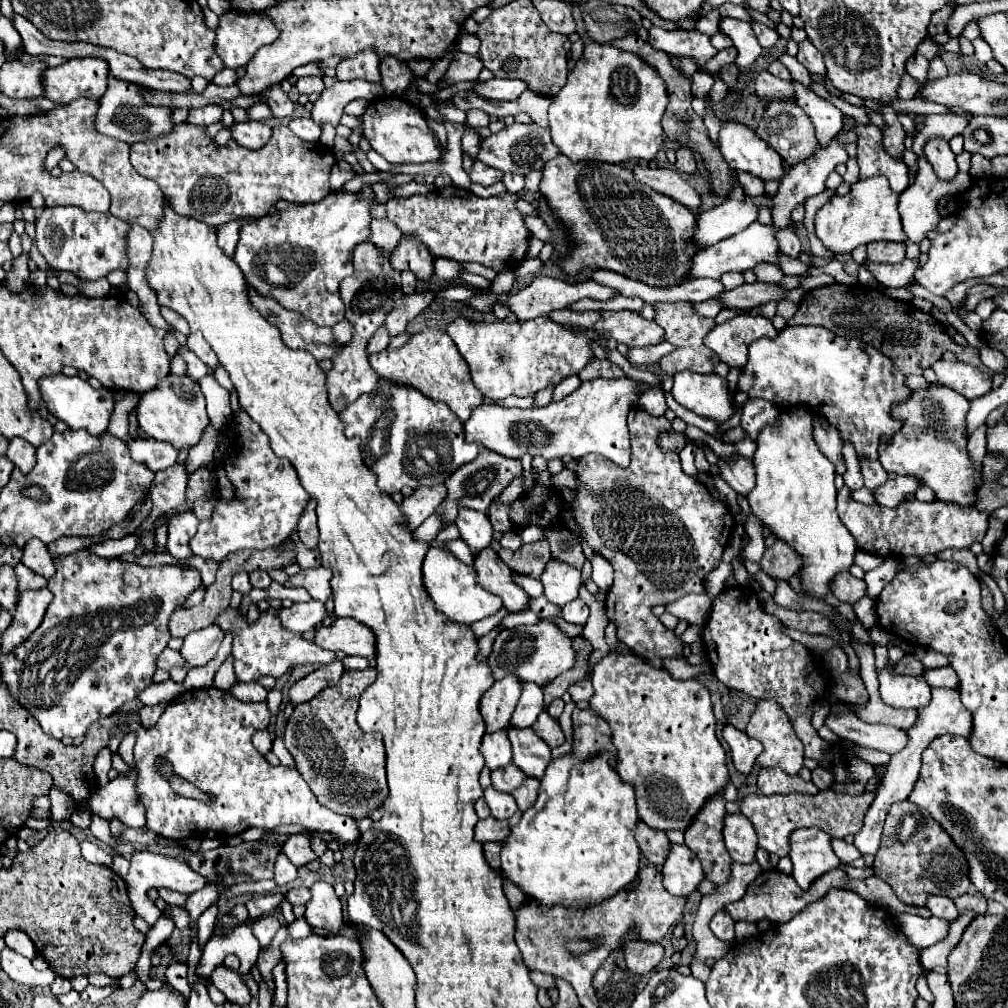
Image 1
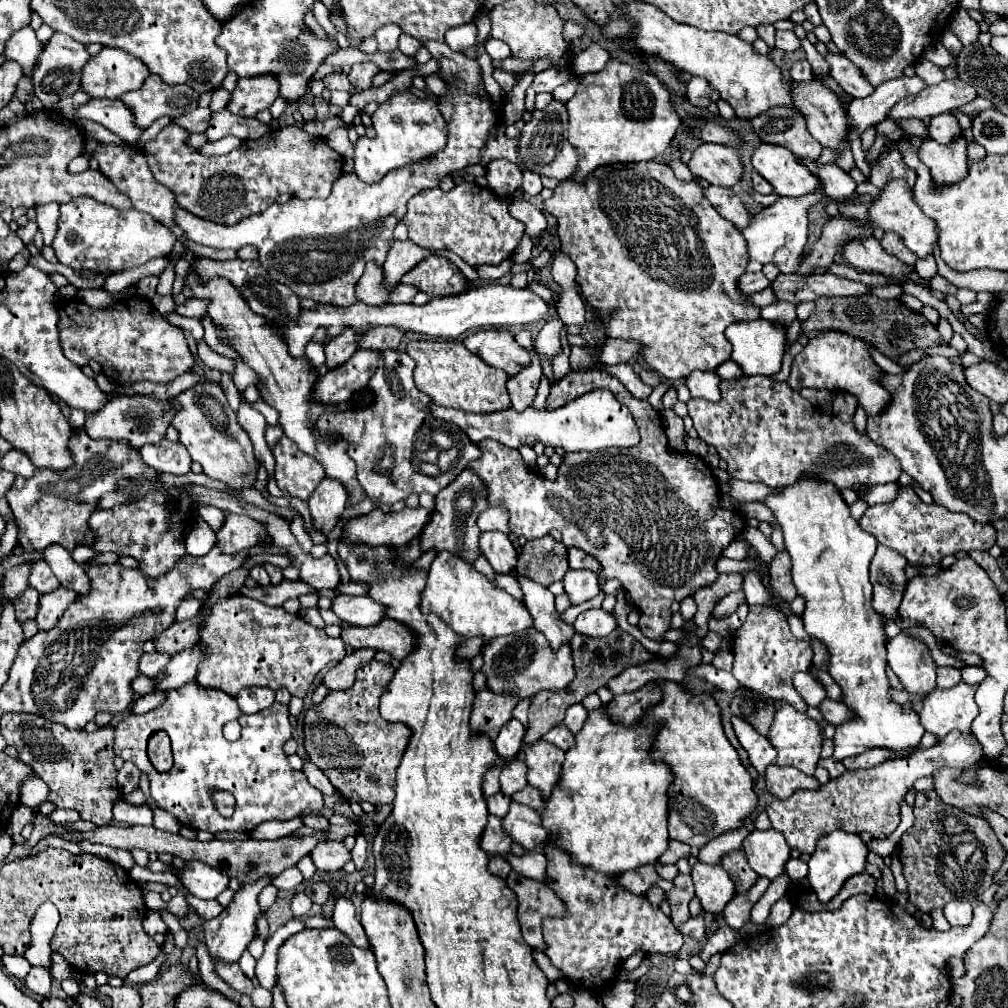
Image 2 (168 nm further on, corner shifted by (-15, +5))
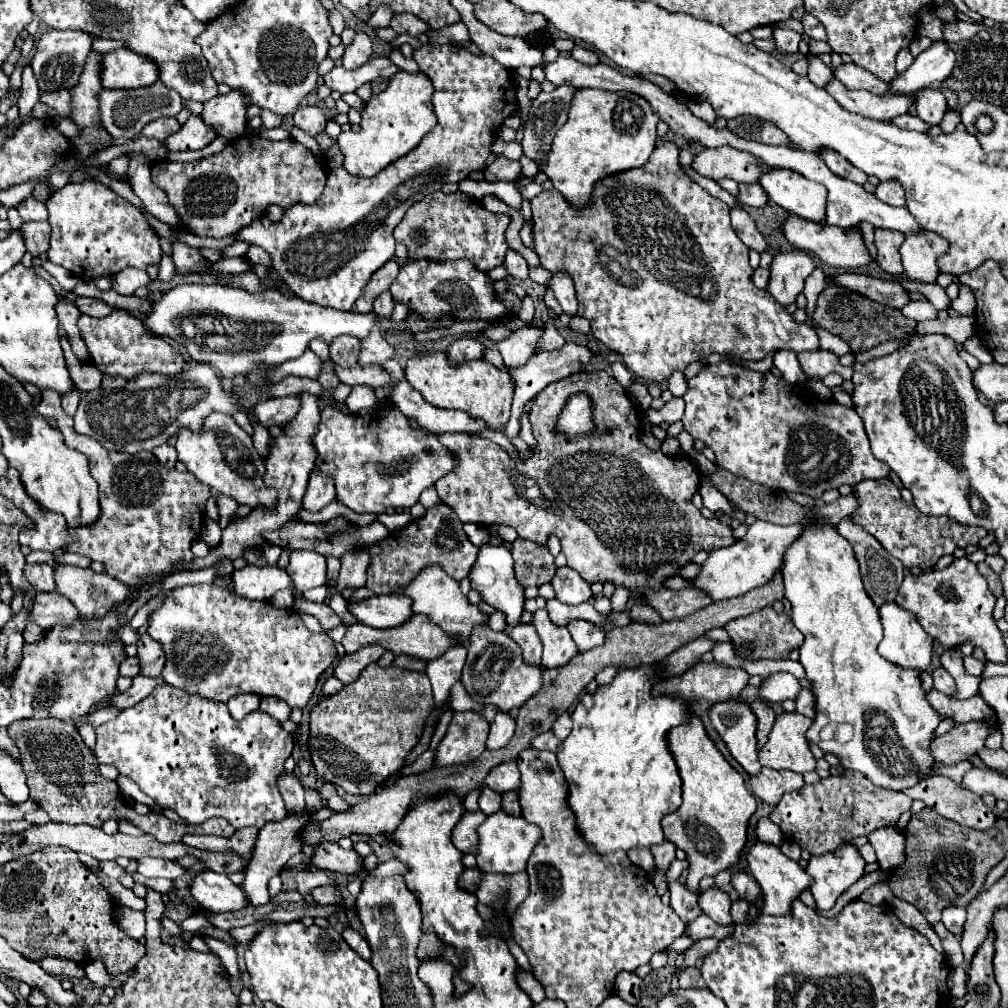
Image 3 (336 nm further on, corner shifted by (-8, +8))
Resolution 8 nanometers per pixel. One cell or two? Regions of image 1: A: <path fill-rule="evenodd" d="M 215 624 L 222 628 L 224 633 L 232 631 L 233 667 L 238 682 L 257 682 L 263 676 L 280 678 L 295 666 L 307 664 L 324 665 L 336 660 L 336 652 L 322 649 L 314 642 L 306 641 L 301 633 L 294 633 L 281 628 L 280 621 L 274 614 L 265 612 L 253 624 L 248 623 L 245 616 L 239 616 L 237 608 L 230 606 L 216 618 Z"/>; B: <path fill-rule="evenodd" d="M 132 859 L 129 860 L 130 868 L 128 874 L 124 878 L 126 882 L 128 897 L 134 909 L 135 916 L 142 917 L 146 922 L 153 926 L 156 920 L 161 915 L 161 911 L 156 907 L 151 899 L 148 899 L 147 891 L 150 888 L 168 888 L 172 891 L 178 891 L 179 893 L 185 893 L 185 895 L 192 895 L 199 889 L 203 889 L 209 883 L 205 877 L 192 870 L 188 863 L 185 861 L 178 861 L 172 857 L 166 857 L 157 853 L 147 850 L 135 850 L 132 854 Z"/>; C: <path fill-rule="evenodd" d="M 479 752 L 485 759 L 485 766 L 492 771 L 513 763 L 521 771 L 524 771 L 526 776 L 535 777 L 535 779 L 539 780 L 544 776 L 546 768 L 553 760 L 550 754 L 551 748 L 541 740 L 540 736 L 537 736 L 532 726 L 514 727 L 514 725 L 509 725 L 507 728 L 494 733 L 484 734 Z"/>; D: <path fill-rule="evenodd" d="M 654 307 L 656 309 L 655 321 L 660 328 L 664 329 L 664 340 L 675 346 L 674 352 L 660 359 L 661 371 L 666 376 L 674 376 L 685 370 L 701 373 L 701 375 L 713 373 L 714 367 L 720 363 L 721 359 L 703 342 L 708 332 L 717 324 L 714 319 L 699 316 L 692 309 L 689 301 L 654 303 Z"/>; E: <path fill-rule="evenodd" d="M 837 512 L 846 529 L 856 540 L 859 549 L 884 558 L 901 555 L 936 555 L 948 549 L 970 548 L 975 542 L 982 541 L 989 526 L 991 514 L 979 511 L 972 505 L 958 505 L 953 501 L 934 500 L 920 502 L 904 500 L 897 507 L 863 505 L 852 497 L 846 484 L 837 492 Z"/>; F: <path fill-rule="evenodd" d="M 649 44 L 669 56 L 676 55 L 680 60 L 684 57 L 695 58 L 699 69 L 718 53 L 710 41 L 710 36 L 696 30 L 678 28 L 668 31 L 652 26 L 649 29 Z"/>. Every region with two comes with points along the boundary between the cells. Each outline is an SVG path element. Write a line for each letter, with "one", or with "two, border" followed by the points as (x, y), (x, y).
A: one
B: one
C: two, border (506, 728), (505, 731), (509, 740), (511, 760), (513, 762)
D: one
E: one
F: one

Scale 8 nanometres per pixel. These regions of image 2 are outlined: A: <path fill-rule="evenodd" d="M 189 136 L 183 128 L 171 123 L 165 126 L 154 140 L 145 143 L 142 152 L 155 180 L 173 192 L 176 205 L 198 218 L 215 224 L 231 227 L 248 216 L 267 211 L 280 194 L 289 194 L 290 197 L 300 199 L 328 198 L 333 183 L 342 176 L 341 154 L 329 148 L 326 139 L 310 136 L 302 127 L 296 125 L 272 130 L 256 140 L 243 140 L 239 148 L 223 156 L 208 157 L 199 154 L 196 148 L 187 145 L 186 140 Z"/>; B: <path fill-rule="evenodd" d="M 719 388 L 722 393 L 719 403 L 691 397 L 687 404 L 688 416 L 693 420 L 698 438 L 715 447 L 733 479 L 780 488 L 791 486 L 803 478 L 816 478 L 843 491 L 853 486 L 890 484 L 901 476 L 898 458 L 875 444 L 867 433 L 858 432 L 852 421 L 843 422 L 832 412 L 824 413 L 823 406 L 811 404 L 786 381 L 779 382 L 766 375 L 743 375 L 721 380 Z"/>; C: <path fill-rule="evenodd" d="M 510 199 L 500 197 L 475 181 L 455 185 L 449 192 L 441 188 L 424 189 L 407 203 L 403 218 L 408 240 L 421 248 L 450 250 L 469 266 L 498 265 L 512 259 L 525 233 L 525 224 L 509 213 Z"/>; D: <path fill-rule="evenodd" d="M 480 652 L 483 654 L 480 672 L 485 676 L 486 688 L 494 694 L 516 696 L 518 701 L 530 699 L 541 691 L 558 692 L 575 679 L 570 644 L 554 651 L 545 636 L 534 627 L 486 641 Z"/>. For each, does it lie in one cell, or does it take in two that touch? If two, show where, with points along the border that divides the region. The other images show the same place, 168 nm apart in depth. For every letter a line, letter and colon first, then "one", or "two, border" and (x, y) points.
A: one
B: one
C: one
D: one

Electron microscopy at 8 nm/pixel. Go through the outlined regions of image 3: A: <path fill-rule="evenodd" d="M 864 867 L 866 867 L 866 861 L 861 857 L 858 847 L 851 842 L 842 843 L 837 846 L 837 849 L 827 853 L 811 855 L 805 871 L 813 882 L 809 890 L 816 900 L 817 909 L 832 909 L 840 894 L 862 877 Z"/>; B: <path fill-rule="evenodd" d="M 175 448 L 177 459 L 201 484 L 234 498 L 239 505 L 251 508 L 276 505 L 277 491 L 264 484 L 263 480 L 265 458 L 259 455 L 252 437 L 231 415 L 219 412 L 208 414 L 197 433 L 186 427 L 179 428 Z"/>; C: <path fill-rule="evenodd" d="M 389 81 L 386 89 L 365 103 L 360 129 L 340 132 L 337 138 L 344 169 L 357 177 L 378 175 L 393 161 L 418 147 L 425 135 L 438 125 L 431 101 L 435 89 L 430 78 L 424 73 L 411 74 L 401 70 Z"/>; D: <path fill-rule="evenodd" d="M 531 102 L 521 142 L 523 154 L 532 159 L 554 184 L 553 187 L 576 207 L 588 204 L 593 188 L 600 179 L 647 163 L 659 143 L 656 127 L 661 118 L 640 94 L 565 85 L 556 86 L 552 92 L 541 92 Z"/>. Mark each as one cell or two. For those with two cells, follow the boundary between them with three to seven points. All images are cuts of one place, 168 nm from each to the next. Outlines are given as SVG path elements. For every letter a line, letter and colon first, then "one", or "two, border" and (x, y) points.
A: one
B: one
C: one
D: two, border (577, 88), (571, 96), (566, 119), (555, 133), (551, 141), (551, 149), (540, 168)

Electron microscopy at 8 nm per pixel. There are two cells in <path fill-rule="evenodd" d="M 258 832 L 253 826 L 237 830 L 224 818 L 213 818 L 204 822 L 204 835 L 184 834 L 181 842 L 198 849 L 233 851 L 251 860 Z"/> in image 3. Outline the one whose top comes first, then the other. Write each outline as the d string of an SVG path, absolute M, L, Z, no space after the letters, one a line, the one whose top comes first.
M213 818L204 822L204 835L220 836L229 838L234 835L237 829L230 825L224 818Z
M253 826L243 827L234 832L229 838L209 835L184 834L181 842L198 849L207 849L212 851L233 851L242 855L245 859L251 860L253 849L257 841L259 830Z

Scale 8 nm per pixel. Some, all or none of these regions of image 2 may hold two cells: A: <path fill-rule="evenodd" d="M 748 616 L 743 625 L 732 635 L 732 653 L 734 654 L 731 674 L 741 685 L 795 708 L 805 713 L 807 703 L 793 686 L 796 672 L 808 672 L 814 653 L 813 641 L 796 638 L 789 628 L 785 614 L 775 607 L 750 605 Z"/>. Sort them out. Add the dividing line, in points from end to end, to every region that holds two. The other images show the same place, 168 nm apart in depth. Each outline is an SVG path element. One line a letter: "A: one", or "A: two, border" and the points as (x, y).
A: one

